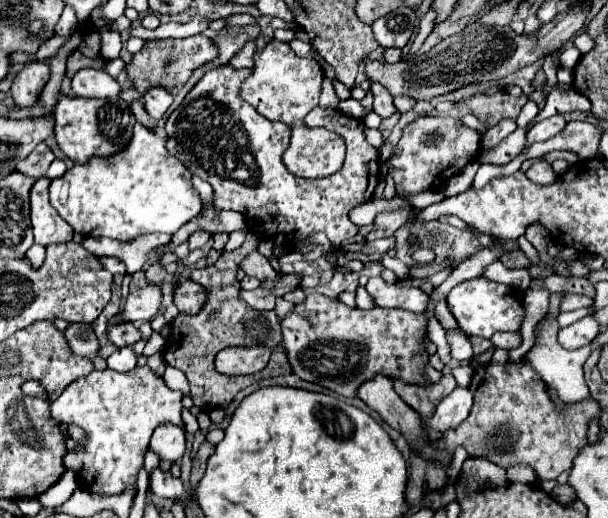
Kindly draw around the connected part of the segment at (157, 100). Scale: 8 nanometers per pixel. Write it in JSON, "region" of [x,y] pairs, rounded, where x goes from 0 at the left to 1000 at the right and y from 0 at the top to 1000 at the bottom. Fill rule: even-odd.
{"region":[[[260,168],[243,172],[234,191],[237,191],[237,207],[240,207],[243,222],[253,226],[253,230],[266,230],[270,218],[276,214],[280,199],[283,199],[280,176],[276,172],[260,172]]]}

